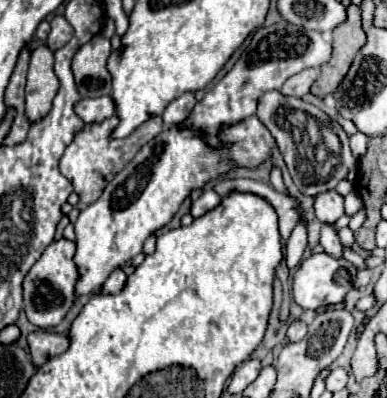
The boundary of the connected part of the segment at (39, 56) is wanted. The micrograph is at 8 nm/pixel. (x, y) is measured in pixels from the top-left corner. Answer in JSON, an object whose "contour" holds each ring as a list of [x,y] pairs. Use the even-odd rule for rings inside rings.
{"contour":[[[40,45],[32,51],[26,83],[26,117],[30,121],[42,119],[50,111],[52,99],[60,87],[52,65],[54,53],[46,45]]]}

